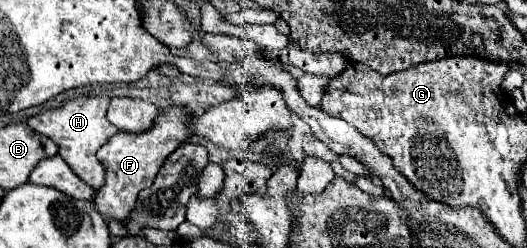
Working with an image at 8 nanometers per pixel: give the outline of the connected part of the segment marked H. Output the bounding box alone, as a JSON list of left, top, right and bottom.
[28,94,118,190]

